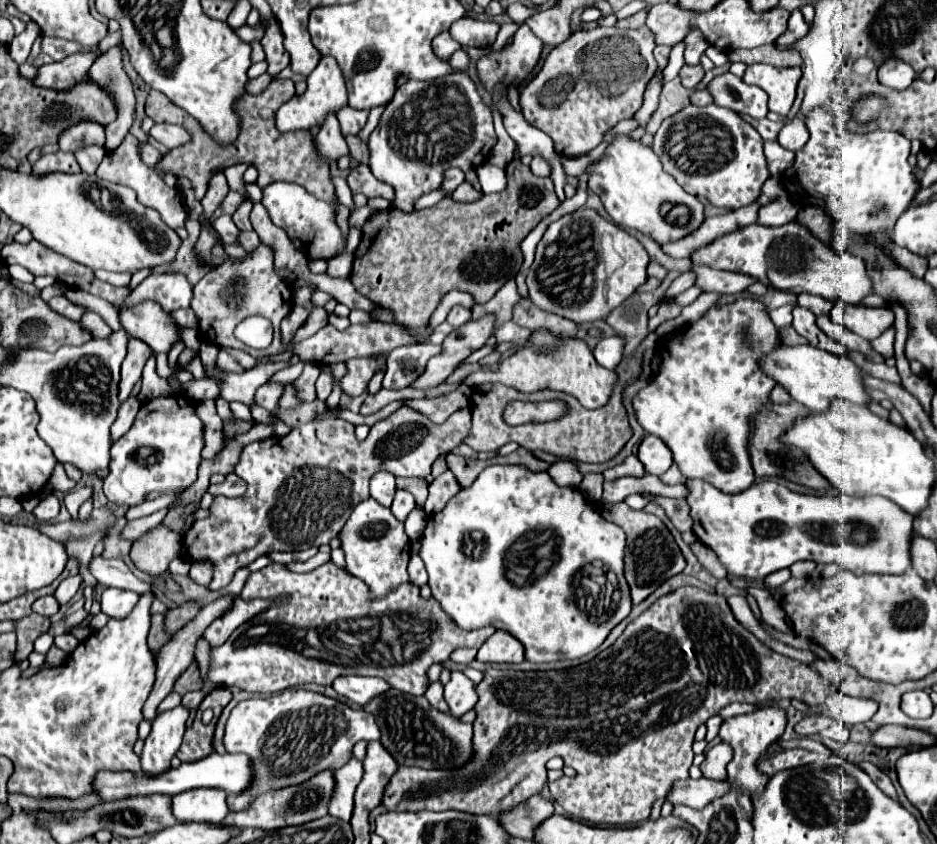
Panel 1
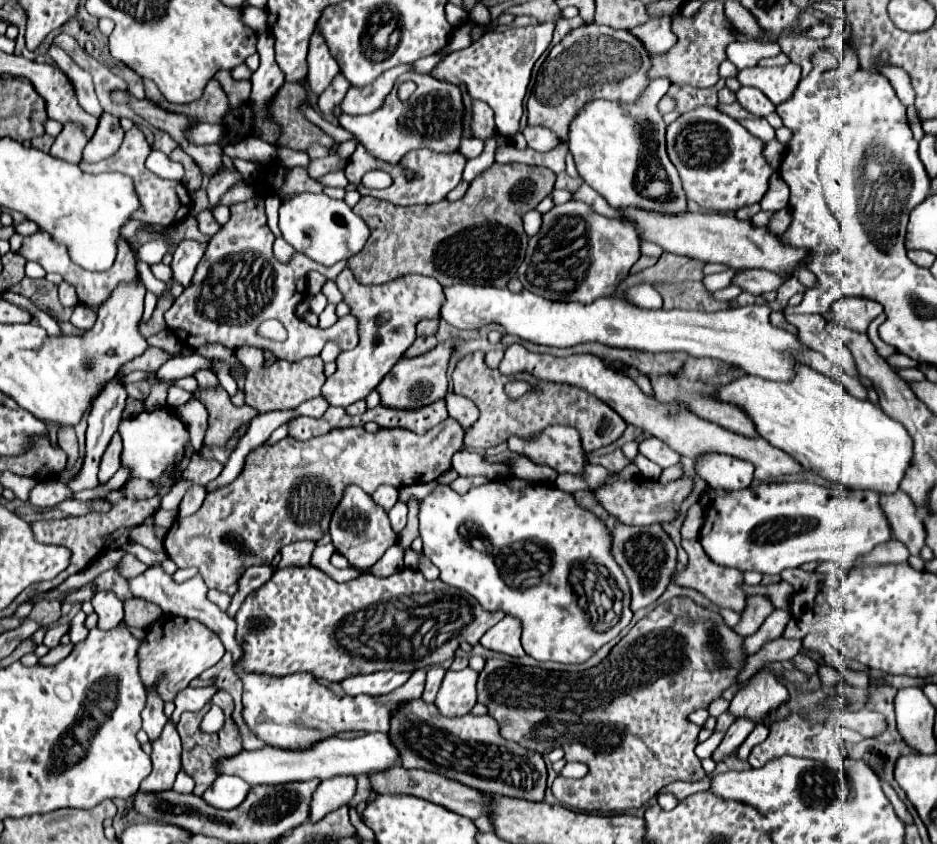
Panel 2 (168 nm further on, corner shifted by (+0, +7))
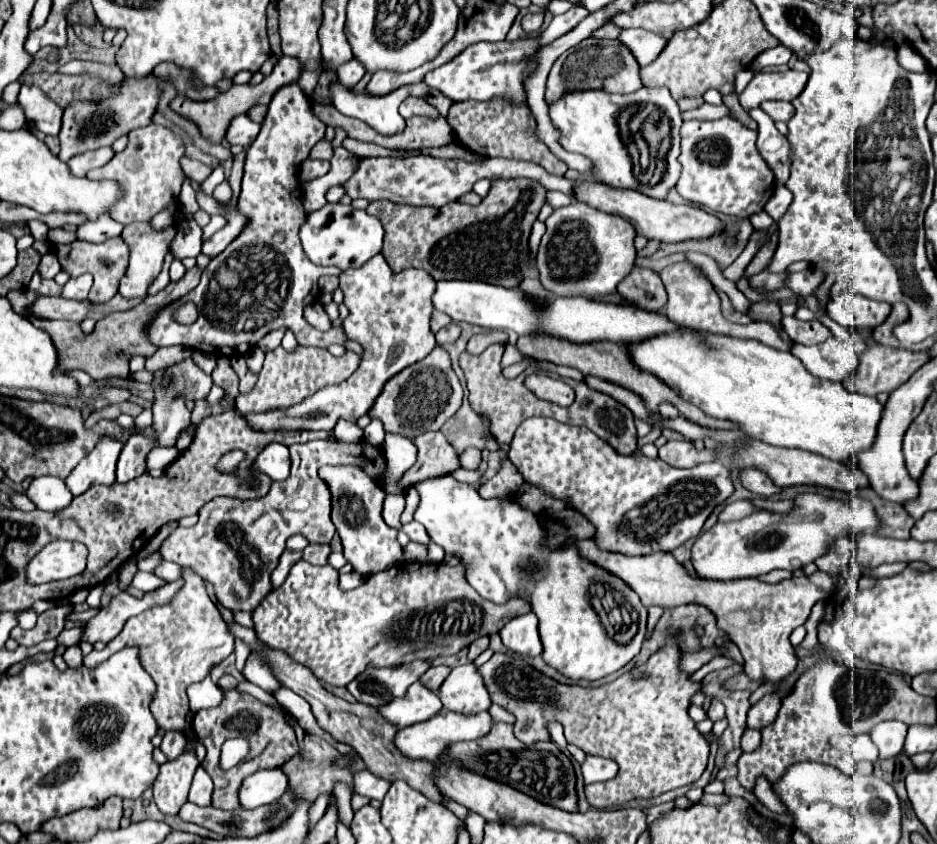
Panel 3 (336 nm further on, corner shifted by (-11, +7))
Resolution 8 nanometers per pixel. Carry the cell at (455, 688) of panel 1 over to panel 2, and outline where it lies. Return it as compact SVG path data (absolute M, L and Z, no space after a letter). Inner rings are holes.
M471 668L453 672L447 670L435 706L443 716L463 716L477 702L477 672Z

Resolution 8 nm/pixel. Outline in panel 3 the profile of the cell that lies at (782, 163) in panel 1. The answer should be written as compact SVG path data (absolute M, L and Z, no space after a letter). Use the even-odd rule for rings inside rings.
M702 104L700 108L696 110L690 110L690 112L682 112L682 120L716 120L716 118L722 118L722 116L730 116L728 108L724 106L710 106L710 104Z

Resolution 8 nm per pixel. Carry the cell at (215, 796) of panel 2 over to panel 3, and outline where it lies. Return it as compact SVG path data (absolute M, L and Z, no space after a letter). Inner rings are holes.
M282 768L274 770L258 770L256 774L248 776L240 788L240 804L244 808L258 808L264 804L276 802L284 792L288 792L288 776Z

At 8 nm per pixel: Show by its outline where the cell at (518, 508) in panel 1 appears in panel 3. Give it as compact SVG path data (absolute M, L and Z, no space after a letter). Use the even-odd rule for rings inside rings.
M452 476L424 480L414 488L420 496L414 520L424 524L432 542L440 544L448 554L452 552L462 558L468 566L466 578L482 598L504 604L510 596L524 596L532 604L532 612L540 620L542 658L548 666L570 680L600 680L624 668L640 652L646 636L646 608L636 592L626 588L628 602L640 616L638 634L626 646L616 644L606 634L592 606L592 596L610 586L612 590L622 590L618 586L620 580L588 564L574 548L574 540L568 540L564 550L544 548L542 542L546 540L546 532L536 514L520 508L514 500L484 500L474 486L458 482Z

